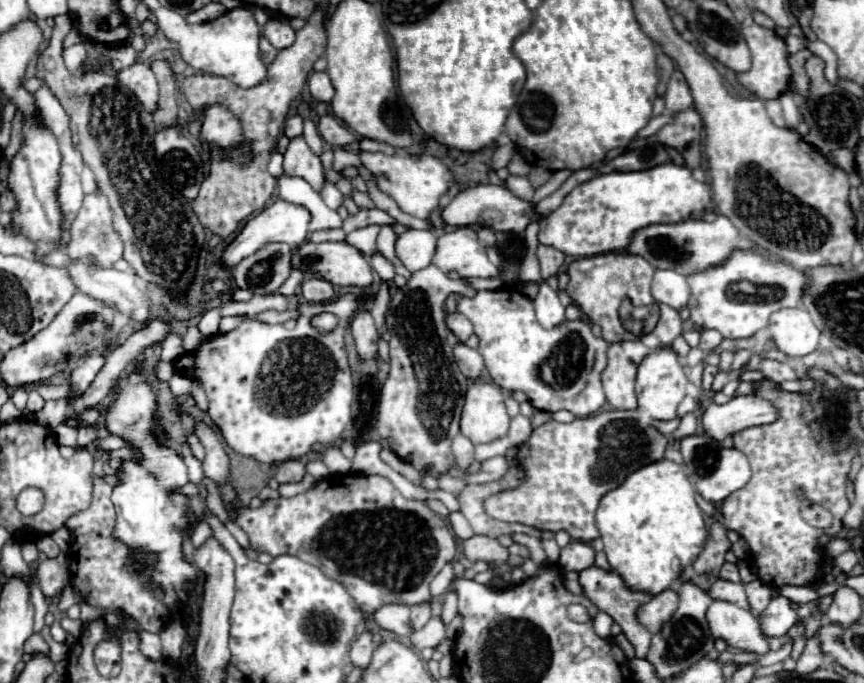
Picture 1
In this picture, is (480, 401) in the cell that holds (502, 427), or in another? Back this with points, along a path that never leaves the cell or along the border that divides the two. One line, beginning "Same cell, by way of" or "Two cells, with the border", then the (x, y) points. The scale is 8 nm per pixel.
Same cell, by way of (487, 417)

